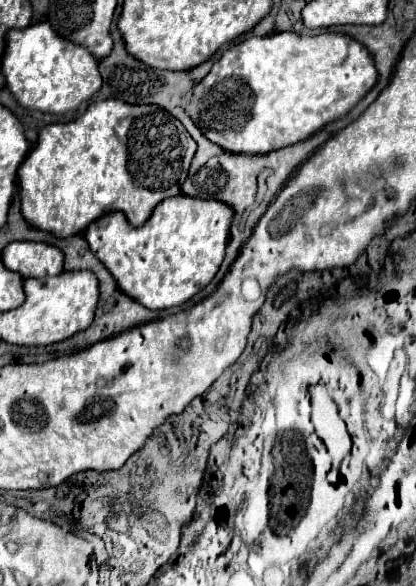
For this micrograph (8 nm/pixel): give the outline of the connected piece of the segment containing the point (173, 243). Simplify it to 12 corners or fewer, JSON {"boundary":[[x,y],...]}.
{"boundary":[[181,196],[85,240],[149,310],[187,302],[225,258],[233,210]]}

